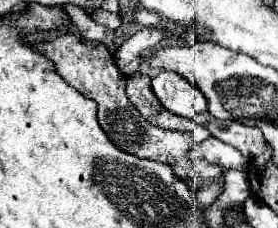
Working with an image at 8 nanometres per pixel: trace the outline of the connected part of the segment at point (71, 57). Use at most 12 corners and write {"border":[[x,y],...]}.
{"border":[[66,33],[34,47],[98,103],[110,141],[178,179],[222,175],[188,161],[192,137],[148,123],[106,47]]}

